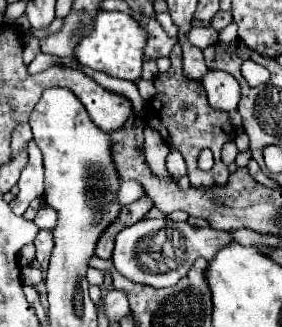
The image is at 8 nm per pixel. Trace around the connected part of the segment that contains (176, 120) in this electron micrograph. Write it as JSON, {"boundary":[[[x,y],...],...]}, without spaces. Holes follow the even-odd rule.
{"boundary":[[[177,44],[173,46],[169,58],[173,62],[169,72],[157,74],[157,78],[153,80],[159,96],[157,96],[155,104],[151,104],[149,110],[147,110],[147,126],[153,128],[155,132],[159,132],[161,138],[169,144],[169,148],[175,148],[183,154],[183,158],[187,162],[191,186],[197,186],[197,188],[201,188],[201,186],[209,188],[213,184],[223,186],[227,182],[229,168],[221,160],[221,146],[235,138],[235,130],[229,122],[227,112],[213,112],[213,108],[207,104],[207,96],[203,96],[201,82],[183,80],[181,52],[179,52]],[[203,148],[209,148],[215,156],[215,166],[209,172],[203,172],[197,166],[197,160],[199,160],[199,154],[201,154]]]}

